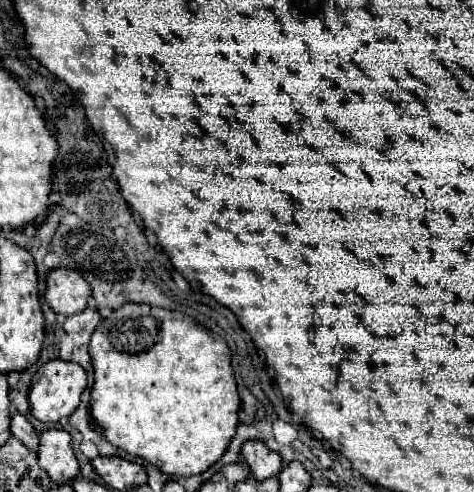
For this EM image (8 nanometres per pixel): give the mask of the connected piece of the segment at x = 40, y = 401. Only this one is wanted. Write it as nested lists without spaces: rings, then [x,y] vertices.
[[[51,359],[47,361],[35,375],[33,387],[29,391],[29,405],[31,405],[31,415],[37,421],[43,423],[55,423],[59,419],[69,417],[77,407],[79,407],[79,397],[83,389],[87,387],[87,373],[73,361],[63,361],[63,359]]]

